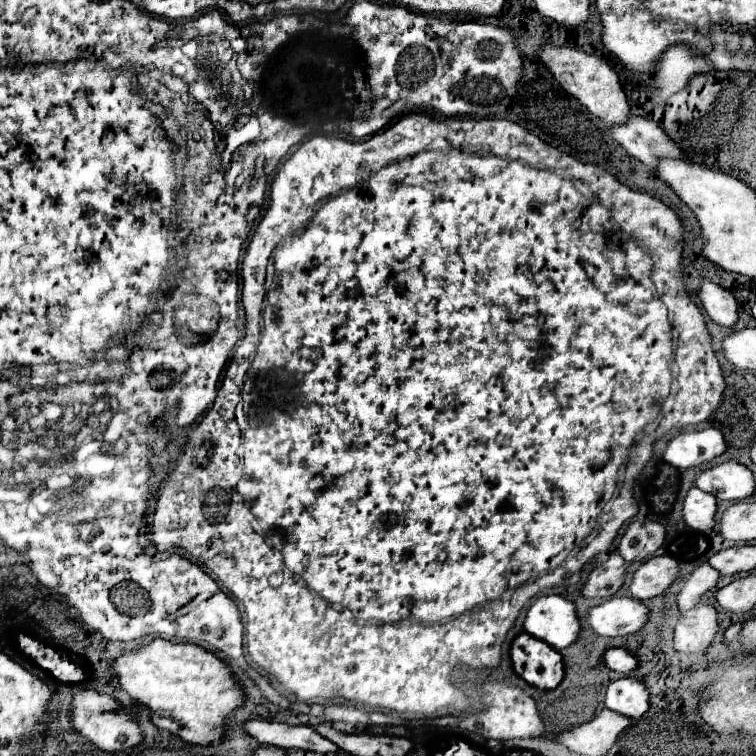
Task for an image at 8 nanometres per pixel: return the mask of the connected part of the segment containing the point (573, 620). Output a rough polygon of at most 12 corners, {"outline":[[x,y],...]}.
{"outline":[[538,596],[524,630],[556,650],[580,632],[574,604]]}

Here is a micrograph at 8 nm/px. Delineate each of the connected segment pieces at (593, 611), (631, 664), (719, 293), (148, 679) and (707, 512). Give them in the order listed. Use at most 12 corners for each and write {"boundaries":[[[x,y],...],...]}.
{"boundaries":[[[608,598],[582,622],[598,636],[626,636],[648,620],[634,598]],[[608,648],[600,662],[608,670],[630,674],[636,658],[624,648]],[[710,280],[698,290],[706,314],[720,326],[736,324],[736,300]],[[156,638],[110,676],[152,724],[218,742],[244,702],[212,652]],[[690,488],[682,508],[696,532],[712,528],[716,498]]]}

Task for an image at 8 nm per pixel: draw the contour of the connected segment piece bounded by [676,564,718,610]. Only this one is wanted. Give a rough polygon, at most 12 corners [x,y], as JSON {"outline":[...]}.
{"outline":[[710,564],[680,578],[678,608],[688,610],[716,586],[718,572]]}

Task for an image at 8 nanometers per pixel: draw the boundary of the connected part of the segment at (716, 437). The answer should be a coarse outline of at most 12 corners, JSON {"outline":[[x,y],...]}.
{"outline":[[680,430],[662,460],[676,468],[710,462],[726,450],[720,430]]}

